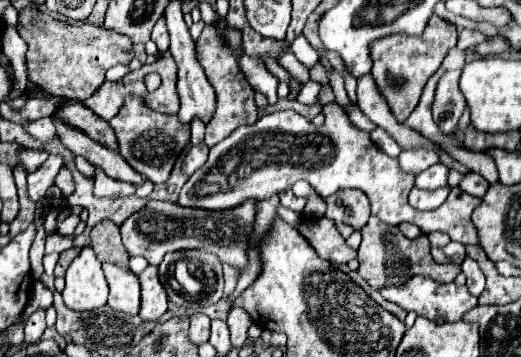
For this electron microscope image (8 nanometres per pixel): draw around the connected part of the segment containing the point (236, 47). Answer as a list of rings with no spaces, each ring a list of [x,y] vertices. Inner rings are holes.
[[[221,18],[217,25],[208,24],[204,28],[204,32],[200,34],[200,40],[196,42],[200,64],[206,70],[210,84],[216,90],[216,110],[214,110],[212,120],[208,122],[208,130],[206,130],[206,138],[204,138],[204,142],[208,146],[218,144],[222,138],[226,138],[238,126],[254,124],[258,120],[258,104],[254,100],[254,90],[238,67],[237,55],[243,51],[241,39],[241,32],[230,28],[225,18]],[[221,26],[226,32],[225,34],[223,34]]]

